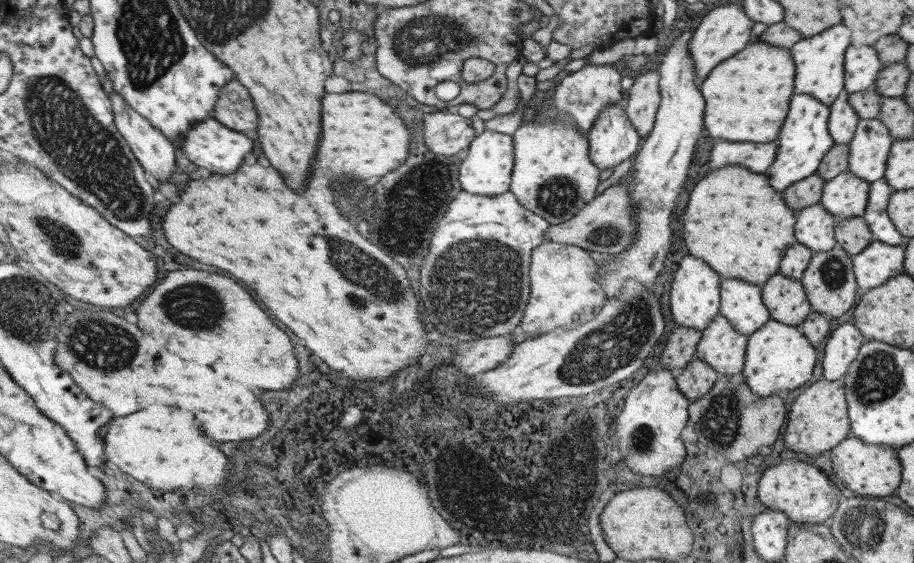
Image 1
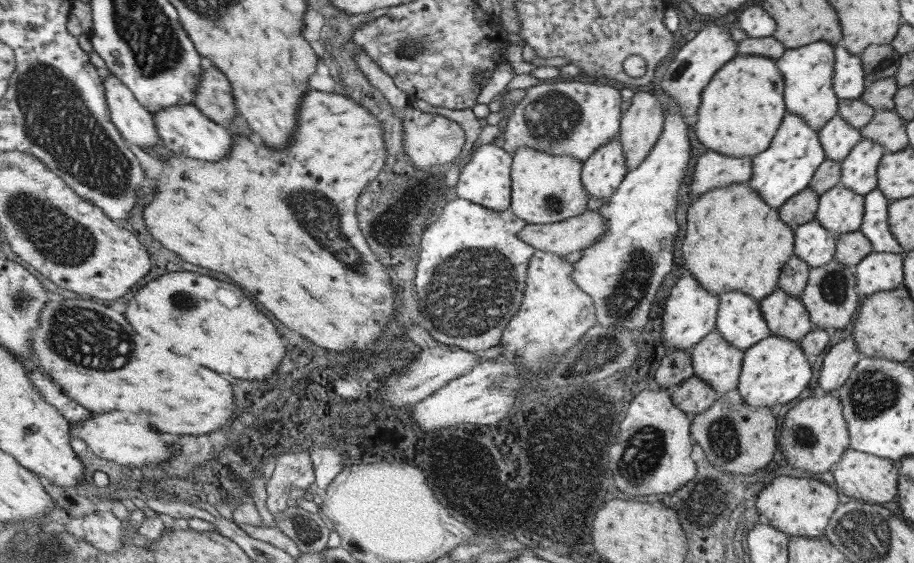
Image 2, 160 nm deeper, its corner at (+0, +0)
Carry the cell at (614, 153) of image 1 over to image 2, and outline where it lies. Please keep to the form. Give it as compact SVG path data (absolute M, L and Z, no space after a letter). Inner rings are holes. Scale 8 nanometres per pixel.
M618 136L587 160L583 166L582 180L590 196L609 201L622 186L628 172L626 152Z

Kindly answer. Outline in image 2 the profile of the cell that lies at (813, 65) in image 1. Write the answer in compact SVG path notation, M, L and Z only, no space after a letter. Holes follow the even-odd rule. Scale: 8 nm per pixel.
M815 41L799 48L789 48L780 58L775 59L775 65L783 79L782 98L786 112L794 112L800 116L809 128L818 131L832 116L836 115L838 99L831 87L833 62L835 62L834 47Z

